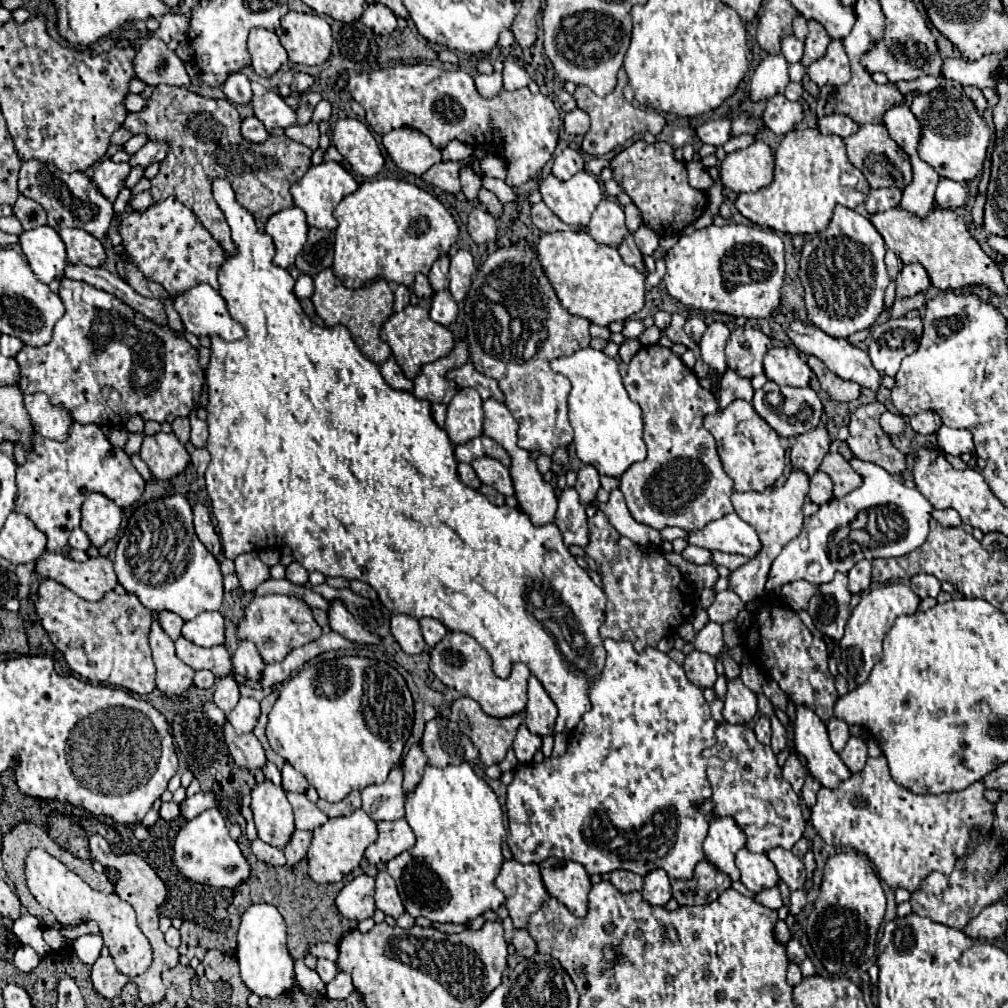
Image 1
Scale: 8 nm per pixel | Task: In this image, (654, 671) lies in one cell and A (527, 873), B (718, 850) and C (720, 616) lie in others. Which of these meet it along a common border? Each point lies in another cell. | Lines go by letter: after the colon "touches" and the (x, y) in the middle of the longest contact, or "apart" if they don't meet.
A: touches (524, 863)
B: touches (705, 838)
C: apart

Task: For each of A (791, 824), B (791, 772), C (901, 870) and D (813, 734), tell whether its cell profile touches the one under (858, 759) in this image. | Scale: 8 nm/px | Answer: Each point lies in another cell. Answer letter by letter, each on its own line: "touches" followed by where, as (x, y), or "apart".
A: apart
B: apart
C: touches (863, 767)
D: touches (844, 763)

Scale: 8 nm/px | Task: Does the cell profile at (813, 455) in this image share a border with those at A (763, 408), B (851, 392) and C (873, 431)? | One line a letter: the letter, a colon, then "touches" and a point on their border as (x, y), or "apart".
A: touches (806, 431)
B: apart
C: apart

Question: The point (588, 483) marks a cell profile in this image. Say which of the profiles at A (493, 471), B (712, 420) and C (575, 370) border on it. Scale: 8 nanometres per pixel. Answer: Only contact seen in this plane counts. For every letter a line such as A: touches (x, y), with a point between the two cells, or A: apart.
A: apart
B: apart
C: touches (594, 467)

